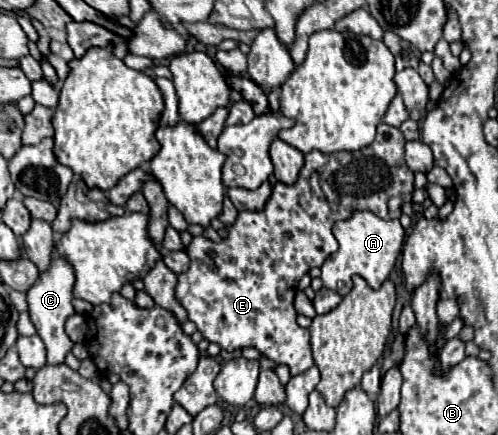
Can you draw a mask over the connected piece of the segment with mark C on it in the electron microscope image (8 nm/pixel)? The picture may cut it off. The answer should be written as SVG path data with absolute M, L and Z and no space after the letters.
M53 256L49 270L45 274L41 274L39 280L37 280L37 284L27 292L29 316L31 316L31 322L37 328L37 334L41 336L41 340L47 346L47 364L49 366L63 364L65 362L65 356L73 348L73 342L65 334L65 320L75 312L73 310L73 304L71 304L71 298L73 298L73 282L75 282L73 268L63 258Z

